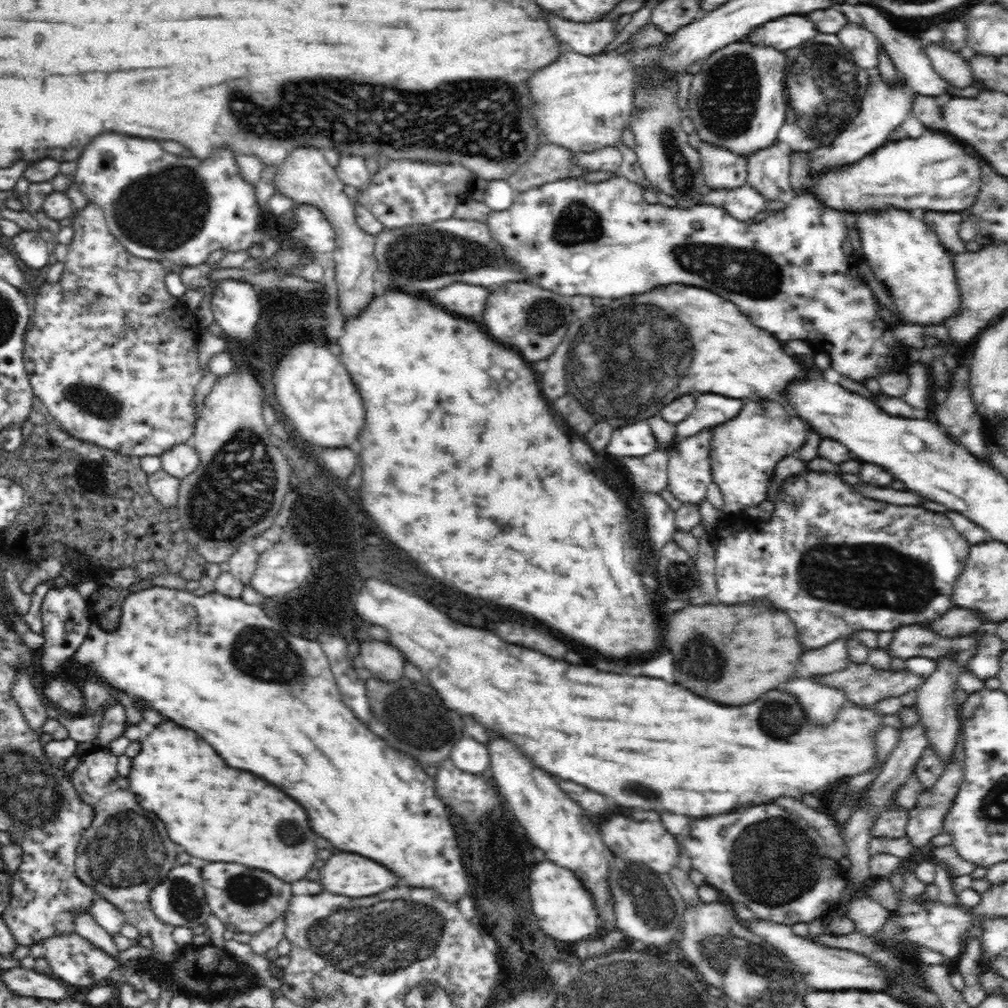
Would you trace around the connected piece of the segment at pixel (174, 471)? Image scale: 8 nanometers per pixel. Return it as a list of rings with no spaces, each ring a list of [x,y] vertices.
[[[192,443],[178,444],[160,456],[162,468],[179,479],[192,474],[199,465],[200,459]]]

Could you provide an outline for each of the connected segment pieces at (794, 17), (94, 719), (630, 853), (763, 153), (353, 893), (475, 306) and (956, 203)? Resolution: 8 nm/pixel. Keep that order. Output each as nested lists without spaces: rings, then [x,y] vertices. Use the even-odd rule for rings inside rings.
[[[790,14],[765,22],[757,29],[751,30],[745,40],[752,43],[764,43],[786,51],[800,46],[819,32],[806,14]]]
[[[42,694],[42,703],[46,707],[48,718],[57,718],[68,729],[70,739],[74,740],[74,743],[79,743],[83,751],[90,751],[93,749],[94,743],[97,740],[99,725],[102,722],[104,712],[118,702],[112,701],[103,709],[75,716],[62,713],[60,708],[44,696],[44,694]]]
[[[614,816],[606,822],[602,822],[598,830],[609,850],[626,862],[639,862],[658,873],[670,872],[678,862],[678,844],[676,844],[672,833],[666,832],[666,828],[662,826],[660,820],[656,820],[656,822],[634,822],[630,818]]]
[[[778,140],[772,146],[750,154],[747,182],[767,200],[786,200],[790,188],[790,154],[793,150]]]
[[[340,852],[326,860],[324,868],[320,870],[320,884],[332,894],[362,898],[396,886],[398,878],[384,866],[364,856]]]
[[[458,281],[442,290],[426,294],[426,298],[434,298],[438,306],[446,306],[446,310],[450,310],[452,314],[462,314],[464,318],[478,318],[491,291],[491,288]]]
[[[928,130],[920,138],[910,138],[903,139],[899,142],[887,142],[884,146],[878,146],[876,150],[872,150],[870,154],[866,154],[864,158],[860,158],[858,162],[852,162],[848,164],[848,166],[838,166],[842,167],[842,170],[834,170],[834,172],[828,172],[828,174],[824,174],[822,178],[818,178],[818,180],[814,180],[814,184],[812,184],[812,188],[810,188],[810,196],[818,197],[818,200],[822,201],[824,205],[830,207],[831,209],[836,209],[839,211],[849,211],[849,212],[866,212],[871,210],[882,210],[890,207],[896,207],[897,209],[902,209],[905,211],[912,211],[916,209],[922,210],[932,210],[936,212],[966,212],[970,211],[971,207],[974,205],[975,198],[977,197],[980,186],[982,186],[982,177],[984,175],[984,170],[980,169],[978,166],[978,159],[966,149],[965,146],[962,145],[962,142],[957,140],[952,136],[940,136],[940,133],[935,132],[934,130]]]

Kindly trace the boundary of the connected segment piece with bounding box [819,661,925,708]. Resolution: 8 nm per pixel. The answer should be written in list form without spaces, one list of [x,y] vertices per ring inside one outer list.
[[[849,661],[846,669],[840,672],[827,674],[823,678],[819,678],[820,684],[833,686],[843,690],[846,695],[846,700],[850,704],[856,704],[860,708],[872,708],[876,702],[888,697],[899,697],[906,692],[916,691],[917,688],[925,681],[924,677],[920,677],[915,673],[905,670],[875,670],[867,662],[864,664],[856,664]]]

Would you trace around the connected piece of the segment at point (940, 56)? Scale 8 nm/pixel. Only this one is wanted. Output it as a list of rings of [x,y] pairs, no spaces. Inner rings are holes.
[[[945,44],[926,45],[923,51],[932,60],[934,70],[950,85],[963,89],[976,84],[969,62],[960,58],[956,52],[948,52]]]

